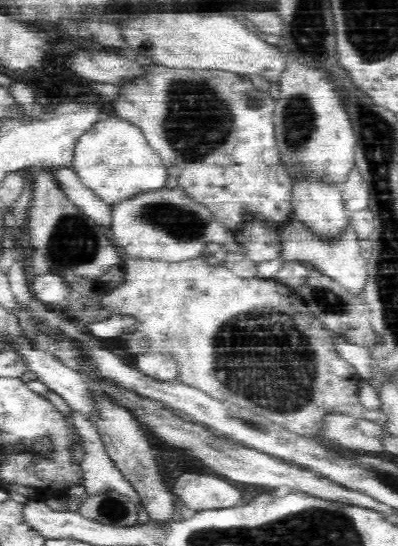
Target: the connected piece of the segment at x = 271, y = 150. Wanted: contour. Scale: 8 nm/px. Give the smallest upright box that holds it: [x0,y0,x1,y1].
[109,63,292,232]

